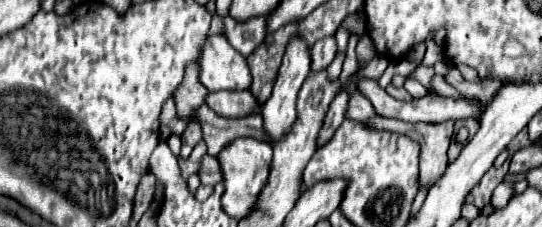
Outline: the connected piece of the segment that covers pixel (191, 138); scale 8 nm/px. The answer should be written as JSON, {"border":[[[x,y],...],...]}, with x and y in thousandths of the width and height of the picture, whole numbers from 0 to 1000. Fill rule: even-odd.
{"border":[[[351,524],[347,551],[343,551],[343,577],[336,586],[336,665],[332,665],[332,692],[343,700],[369,612],[373,612],[373,551],[369,551],[365,524]]]}

